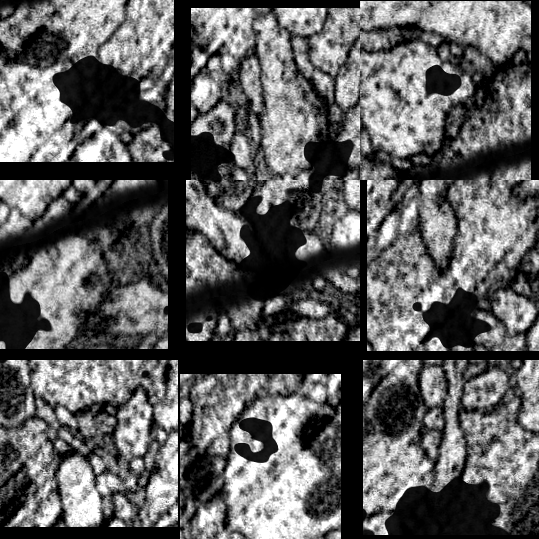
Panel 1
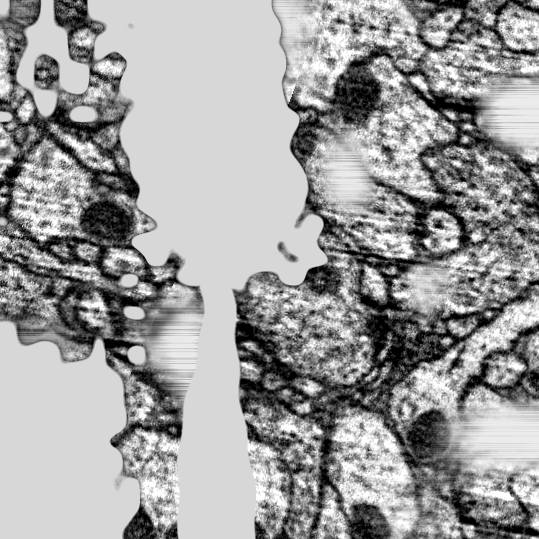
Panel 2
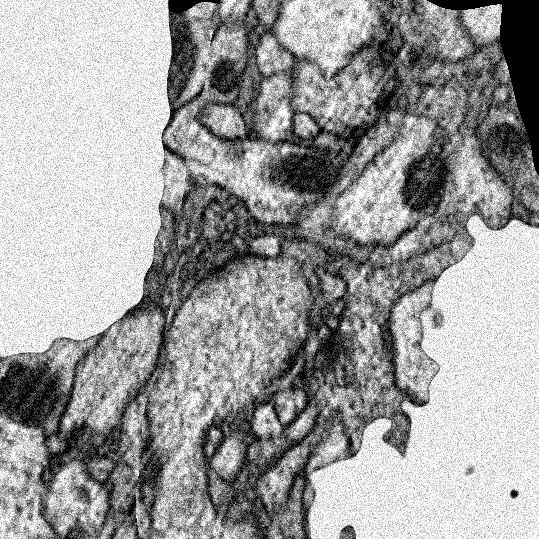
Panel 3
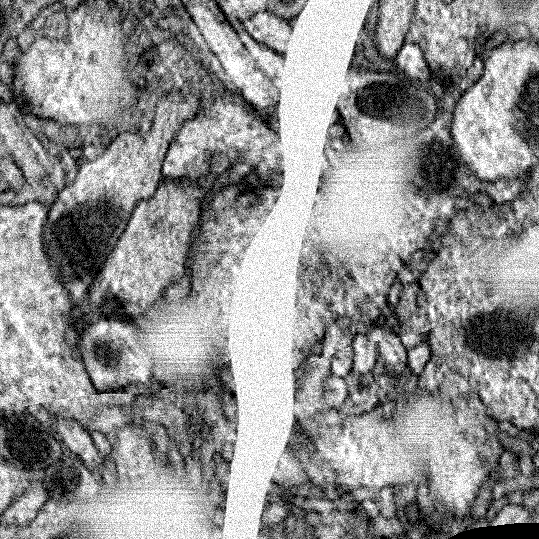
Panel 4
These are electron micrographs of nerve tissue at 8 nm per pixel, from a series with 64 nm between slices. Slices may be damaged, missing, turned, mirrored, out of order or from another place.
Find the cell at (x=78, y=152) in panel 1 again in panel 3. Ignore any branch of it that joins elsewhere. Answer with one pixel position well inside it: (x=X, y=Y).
(x=77, y=507)

